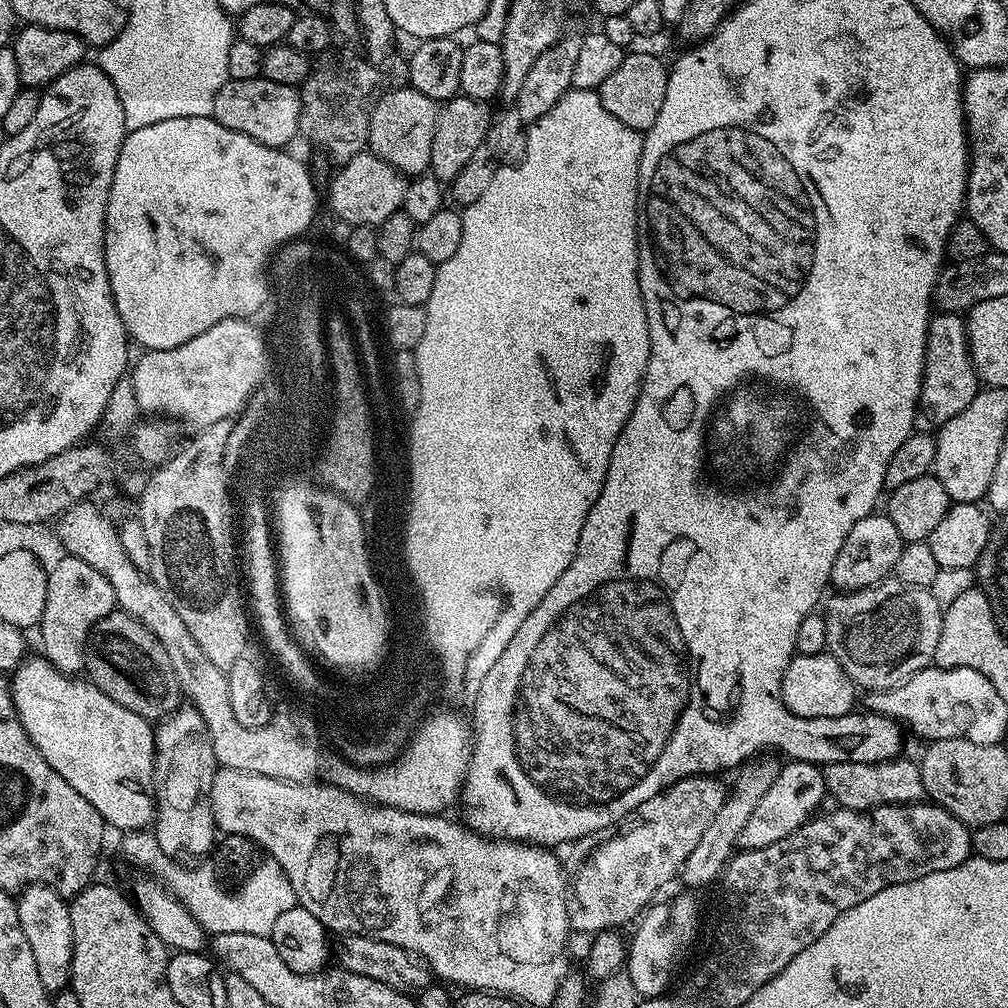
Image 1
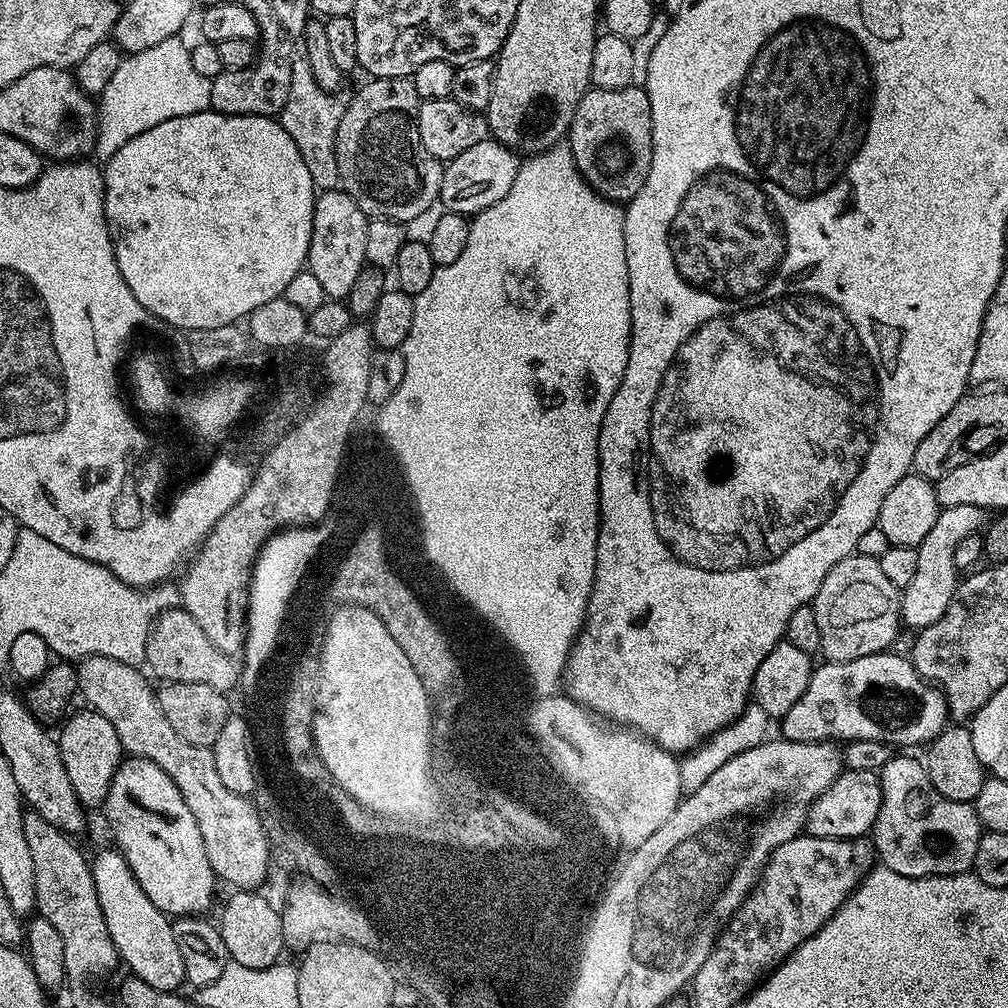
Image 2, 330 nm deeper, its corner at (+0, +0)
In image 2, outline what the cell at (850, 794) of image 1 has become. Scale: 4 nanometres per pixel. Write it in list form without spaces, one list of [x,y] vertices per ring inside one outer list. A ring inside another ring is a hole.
[[[894,754],[878,773],[882,786],[882,806],[878,806],[878,818],[870,833],[872,847],[883,867],[903,876],[959,876],[972,868],[974,854],[978,854],[982,829],[976,809],[971,803],[938,794],[934,782],[930,782],[927,767],[908,755],[912,754]]]

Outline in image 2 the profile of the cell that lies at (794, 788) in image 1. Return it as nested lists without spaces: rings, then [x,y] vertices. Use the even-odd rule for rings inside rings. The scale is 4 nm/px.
[[[845,770],[810,806],[806,825],[807,835],[835,840],[867,837],[878,818],[878,806],[882,806],[879,775],[870,770]]]

